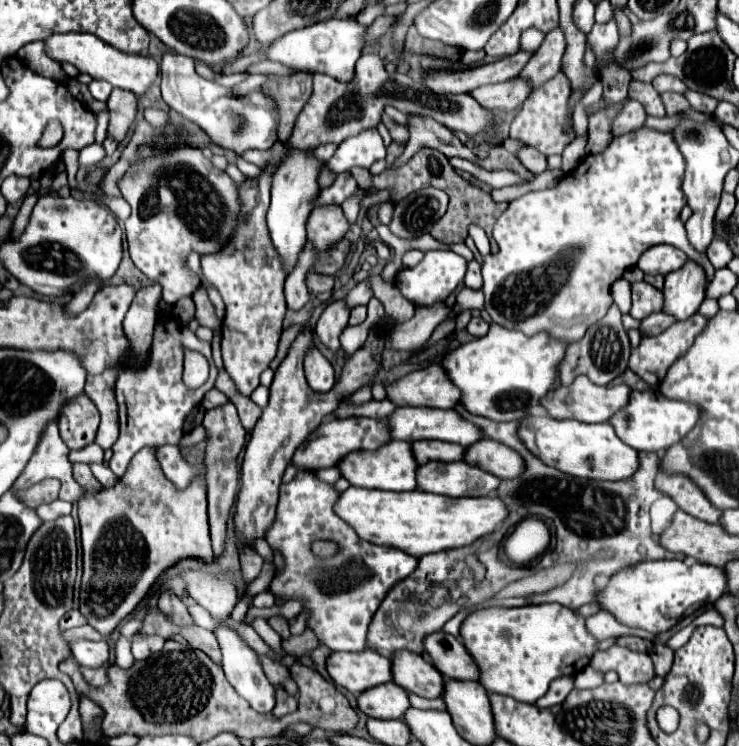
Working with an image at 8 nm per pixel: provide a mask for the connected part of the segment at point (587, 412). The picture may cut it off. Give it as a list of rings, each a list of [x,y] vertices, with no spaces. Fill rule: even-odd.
[[[577,376],[569,386],[557,386],[555,390],[551,390],[547,396],[543,396],[543,400],[539,400],[539,404],[555,420],[573,418],[579,422],[595,424],[595,422],[607,422],[619,408],[623,408],[629,400],[629,392],[631,390],[625,384],[621,384],[621,386],[597,386],[591,380],[587,380],[587,376]]]

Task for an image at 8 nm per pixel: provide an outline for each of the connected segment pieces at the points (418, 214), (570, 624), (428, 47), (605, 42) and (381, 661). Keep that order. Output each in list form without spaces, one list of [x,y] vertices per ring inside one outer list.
[[[423,188],[393,204],[389,230],[399,238],[419,238],[445,214],[447,194],[437,188]]]
[[[561,604],[479,608],[463,620],[459,636],[479,668],[479,684],[487,692],[505,694],[525,704],[535,704],[551,680],[581,672],[597,650],[597,640],[587,632],[585,618]]]
[[[411,24],[407,30],[405,50],[407,52],[419,52],[419,54],[433,54],[433,56],[441,56],[447,60],[457,60],[461,54],[461,50],[457,46],[447,46],[443,42],[435,42],[435,40],[427,40],[427,38],[419,36],[415,24]]]
[[[611,20],[605,26],[593,26],[593,30],[587,34],[587,42],[597,60],[599,60],[599,56],[607,56],[607,52],[611,52],[611,48],[615,48],[615,40],[619,40],[615,20]]]
[[[369,648],[361,652],[331,652],[325,666],[331,680],[353,694],[391,680],[391,660]]]

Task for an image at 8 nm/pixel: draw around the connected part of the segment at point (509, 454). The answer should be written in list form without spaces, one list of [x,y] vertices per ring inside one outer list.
[[[483,438],[479,444],[471,444],[471,448],[467,448],[467,456],[463,456],[463,462],[475,464],[477,468],[483,468],[497,478],[515,478],[525,470],[523,458],[515,450],[491,438]]]

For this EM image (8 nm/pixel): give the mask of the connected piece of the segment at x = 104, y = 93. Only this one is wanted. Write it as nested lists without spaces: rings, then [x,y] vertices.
[[[91,80],[89,90],[91,90],[91,94],[93,94],[95,100],[107,100],[109,94],[111,94],[111,90],[113,90],[113,86],[107,84],[107,82],[103,82],[103,80]]]

